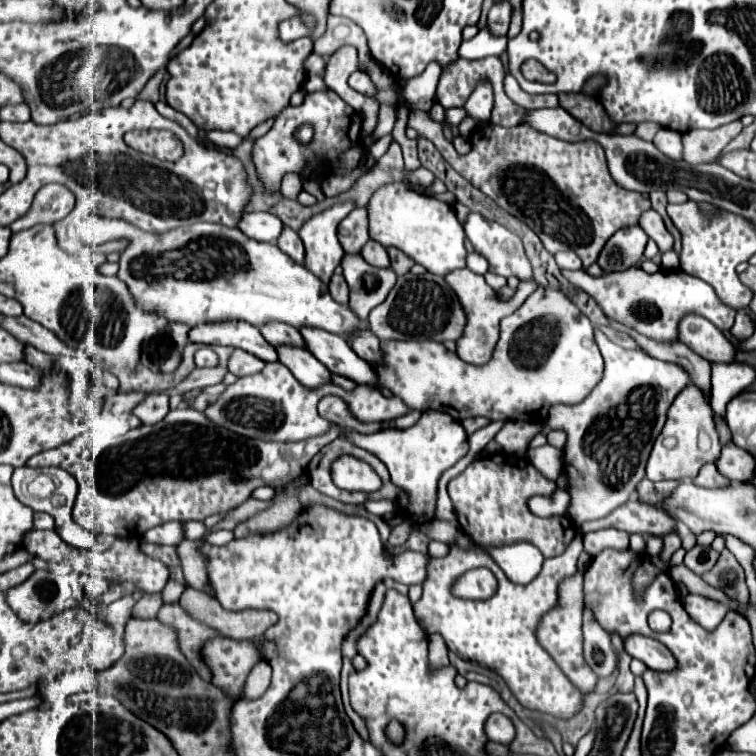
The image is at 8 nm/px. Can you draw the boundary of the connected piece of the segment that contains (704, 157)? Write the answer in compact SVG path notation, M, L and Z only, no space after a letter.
M732 121L730 125L722 125L718 129L694 129L682 135L682 145L684 153L682 157L692 163L714 163L722 149L742 131L740 121Z

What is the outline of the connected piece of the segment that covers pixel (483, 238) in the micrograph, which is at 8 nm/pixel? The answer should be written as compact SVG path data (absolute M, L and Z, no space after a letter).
M468 213L464 221L464 231L476 253L488 259L492 273L504 277L516 275L518 279L532 277L530 261L516 233L482 217L480 213Z

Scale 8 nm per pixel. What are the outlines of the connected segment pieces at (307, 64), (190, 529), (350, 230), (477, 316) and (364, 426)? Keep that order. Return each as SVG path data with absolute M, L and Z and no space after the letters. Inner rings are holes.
M312 51L312 53L306 57L306 61L304 61L304 69L306 69L306 73L320 75L320 73L324 71L324 59L322 59L316 51Z
M190 521L186 523L186 537L188 539L202 539L206 535L206 525L202 521Z
M358 207L338 225L338 239L346 253L360 253L370 241L368 235L368 209Z
M460 269L460 271L454 271L454 273L448 273L446 275L446 281L448 285L454 289L454 293L460 297L462 301L462 307L466 309L466 315L468 315L468 323L466 323L466 333L462 335L462 339L456 343L458 349L458 357L466 363L472 363L472 365L486 365L490 359L492 359L492 353L494 353L494 347L498 341L498 323L502 317L510 315L512 311L518 309L518 305L522 305L524 301L537 289L537 283L535 281L520 281L515 295L510 301L500 301L494 293L494 289L484 281L482 275L478 273L472 273L470 269Z
M324 397L318 403L318 413L322 413L322 417L335 422L341 428L354 429L359 433L369 434L380 430L380 423L362 423L350 415L350 411L346 409L346 403L338 397Z

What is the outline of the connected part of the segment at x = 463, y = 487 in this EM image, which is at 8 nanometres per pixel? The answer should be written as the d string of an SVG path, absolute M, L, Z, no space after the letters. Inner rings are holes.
M494 453L472 461L458 477L448 483L448 493L458 515L460 529L472 537L478 545L508 545L516 541L528 541L536 545L544 557L556 557L576 535L576 527L567 515L536 517L526 509L526 499L534 495L552 495L556 481L544 477L528 459Z

